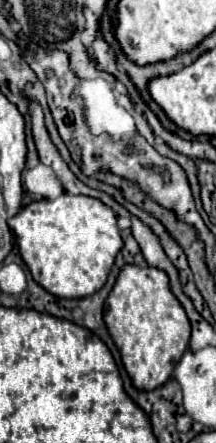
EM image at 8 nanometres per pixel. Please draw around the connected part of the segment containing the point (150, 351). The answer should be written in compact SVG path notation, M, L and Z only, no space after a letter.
M125 265L105 301L103 319L133 385L151 391L167 383L191 337L191 323L183 305L171 293L167 273L155 267Z

